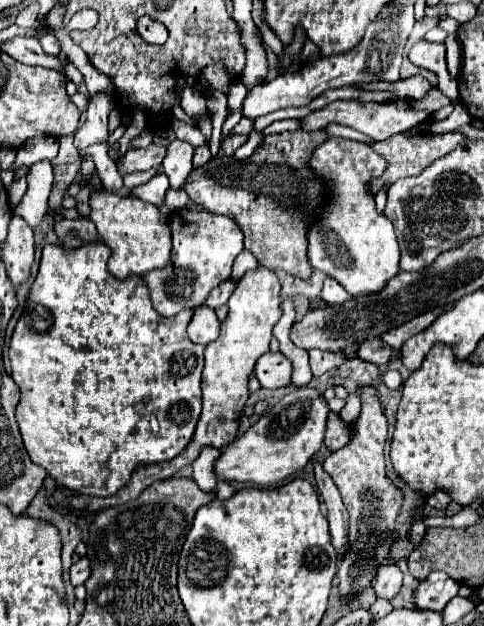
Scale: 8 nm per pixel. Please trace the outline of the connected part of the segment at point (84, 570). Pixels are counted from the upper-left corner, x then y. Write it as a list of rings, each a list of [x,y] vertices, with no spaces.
[[[82,557],[78,563],[74,563],[74,565],[70,567],[70,583],[72,583],[74,587],[78,587],[78,585],[82,585],[88,577],[90,577],[90,563],[88,563],[86,557]]]

